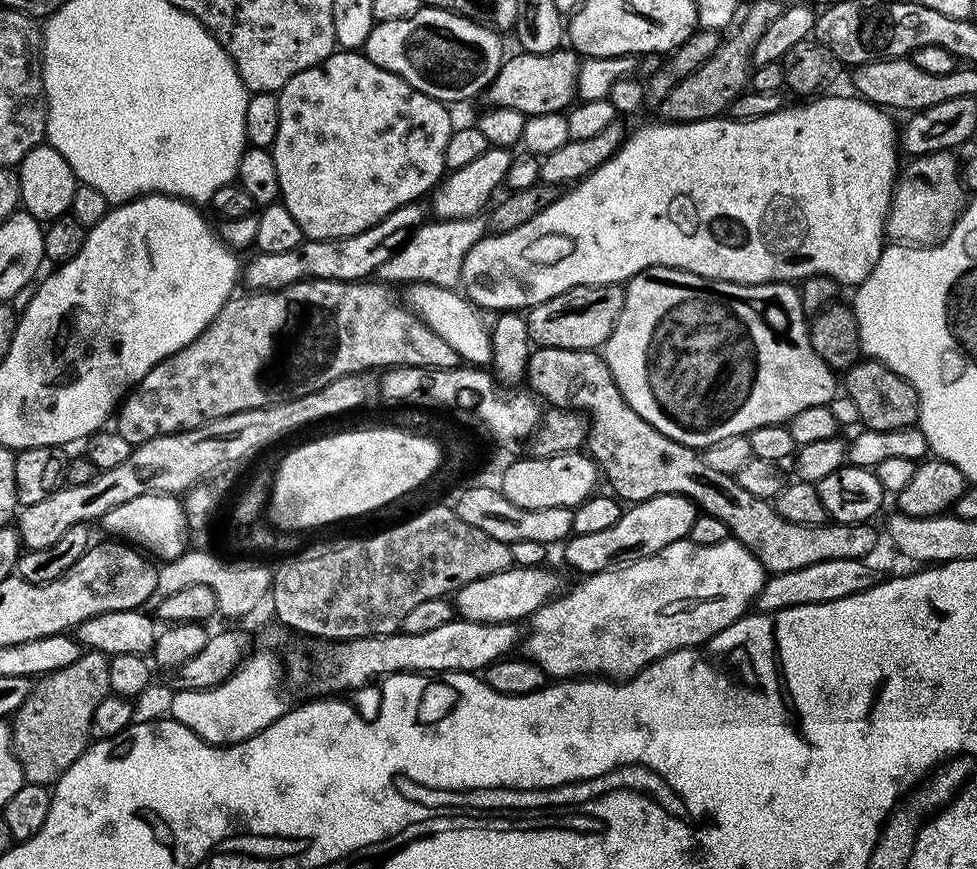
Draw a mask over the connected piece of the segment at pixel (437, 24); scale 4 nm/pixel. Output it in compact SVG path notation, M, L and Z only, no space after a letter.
M422 6L414 18L382 22L370 30L362 49L374 66L398 74L414 90L435 100L468 100L485 91L506 59L501 33L446 8Z

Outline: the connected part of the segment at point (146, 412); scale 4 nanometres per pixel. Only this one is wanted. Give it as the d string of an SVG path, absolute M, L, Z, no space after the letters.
M376 278L299 280L274 292L248 290L245 296L233 295L194 342L158 362L158 366L125 395L114 416L114 431L135 446L145 444L150 438L185 432L230 414L273 408L275 404L314 394L314 390L322 390L322 386L338 378L372 370L368 368L379 364L384 370L406 366L457 367L456 351L446 346L401 297L399 300L395 290L391 283L381 283Z

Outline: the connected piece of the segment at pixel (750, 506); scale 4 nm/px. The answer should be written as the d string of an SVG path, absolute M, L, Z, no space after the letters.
M537 347L532 353L531 360L528 361L528 374L526 377L527 383L532 383L532 388L540 396L545 396L549 401L549 405L558 408L574 408L581 414L587 414L590 417L590 427L588 430L588 439L586 441L587 451L590 453L593 460L602 469L603 479L608 479L608 484L613 493L621 501L624 502L639 502L642 500L649 500L655 496L662 494L678 494L685 496L695 502L697 509L700 512L710 514L714 518L719 518L722 522L726 522L731 539L737 540L739 544L745 544L752 553L758 558L758 562L762 562L765 573L775 574L777 572L789 572L790 570L802 570L802 566L814 566L814 562L830 562L838 558L850 558L851 560L862 560L871 557L871 552L876 548L876 532L871 527L871 523L865 522L863 524L837 524L835 522L825 522L823 524L795 524L786 518L782 518L776 513L775 507L769 501L762 498L754 498L754 494L750 494L750 490L742 490L742 486L738 486L735 476L727 476L718 470L714 470L711 466L706 466L703 455L695 448L688 448L685 444L674 442L674 438L666 438L666 434L662 434L658 430L654 430L654 426L650 426L650 422L646 422L638 414L634 414L632 407L626 402L626 398L622 398L622 394L618 390L618 386L614 382L614 374L610 374L610 366L605 362L603 355L596 350L562 350L561 348L542 348Z

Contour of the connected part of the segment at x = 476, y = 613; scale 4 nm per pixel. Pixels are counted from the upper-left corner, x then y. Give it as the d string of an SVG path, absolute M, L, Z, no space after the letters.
M513 566L498 574L490 574L490 578L478 578L474 582L466 582L466 586L462 586L454 593L454 607L459 619L470 622L524 622L531 618L542 605L549 604L551 600L561 595L561 592L560 576L556 572L551 572L548 566L538 568Z

